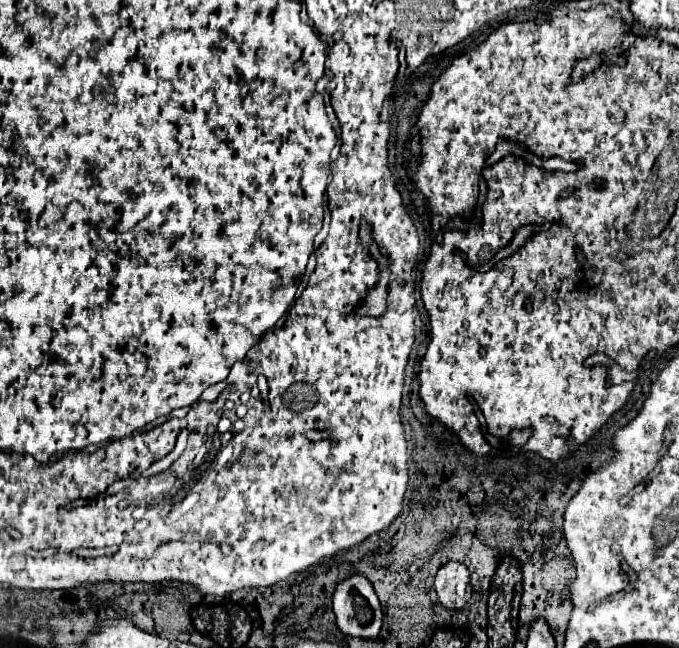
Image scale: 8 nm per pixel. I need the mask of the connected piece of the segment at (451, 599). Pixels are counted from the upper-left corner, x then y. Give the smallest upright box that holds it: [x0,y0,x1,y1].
[434,562,470,608]

